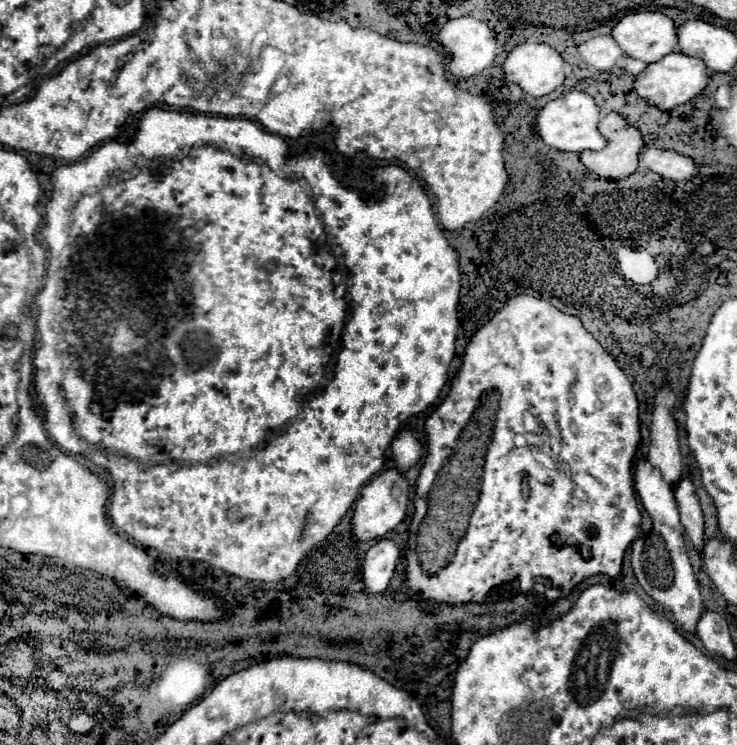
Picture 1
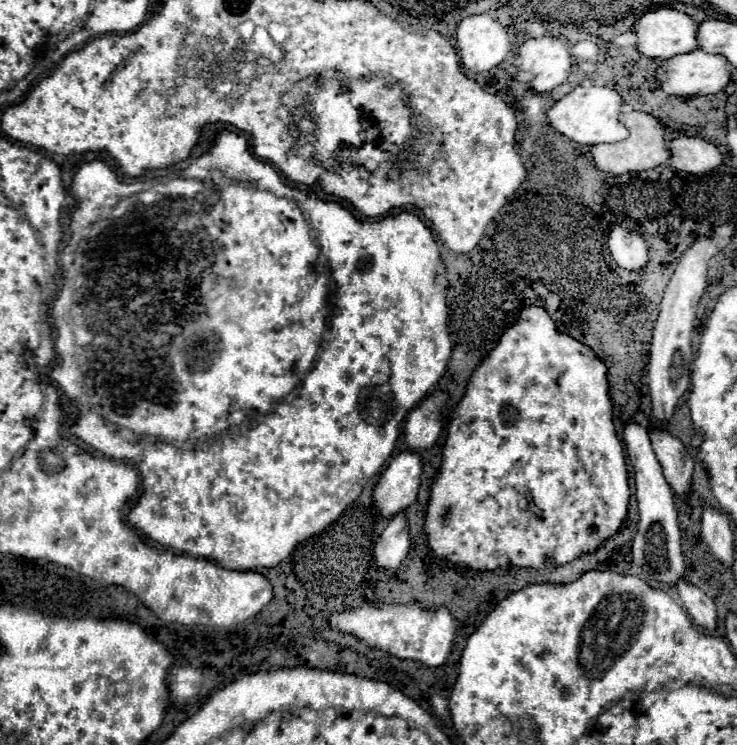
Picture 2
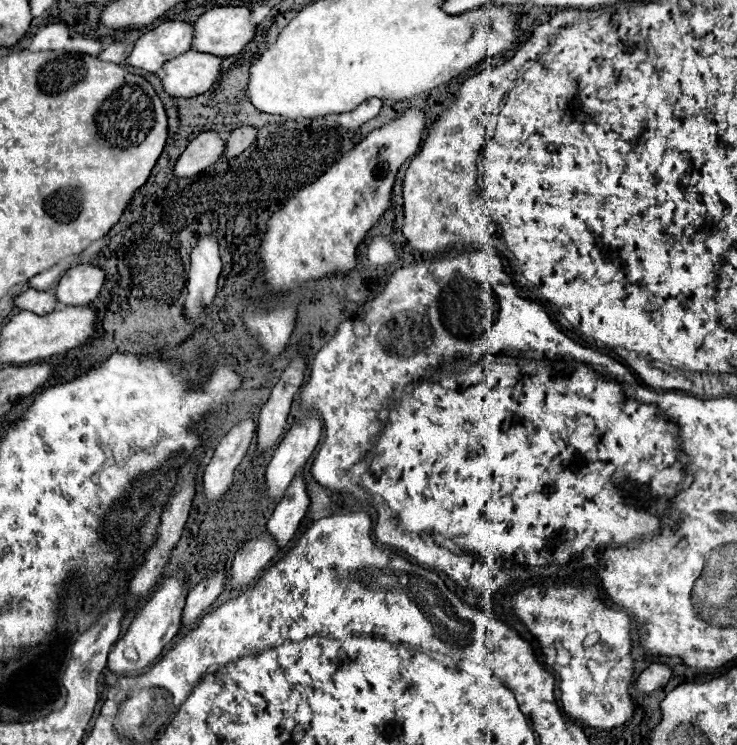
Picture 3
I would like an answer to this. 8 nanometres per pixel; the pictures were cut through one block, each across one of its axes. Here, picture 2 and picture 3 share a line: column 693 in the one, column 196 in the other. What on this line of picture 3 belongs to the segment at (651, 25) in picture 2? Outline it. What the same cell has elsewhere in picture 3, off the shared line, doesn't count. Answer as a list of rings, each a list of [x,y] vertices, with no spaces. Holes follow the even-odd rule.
[[[238,6],[212,8],[198,16],[194,26],[192,50],[208,52],[220,58],[240,54],[254,38],[250,10]]]

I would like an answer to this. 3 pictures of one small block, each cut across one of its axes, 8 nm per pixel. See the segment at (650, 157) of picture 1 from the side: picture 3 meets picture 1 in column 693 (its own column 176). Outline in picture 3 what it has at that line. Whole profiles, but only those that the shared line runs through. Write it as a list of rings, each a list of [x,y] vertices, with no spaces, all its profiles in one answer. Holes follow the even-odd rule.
[[[216,132],[198,134],[174,164],[174,176],[188,178],[212,166],[224,152],[224,140]]]

